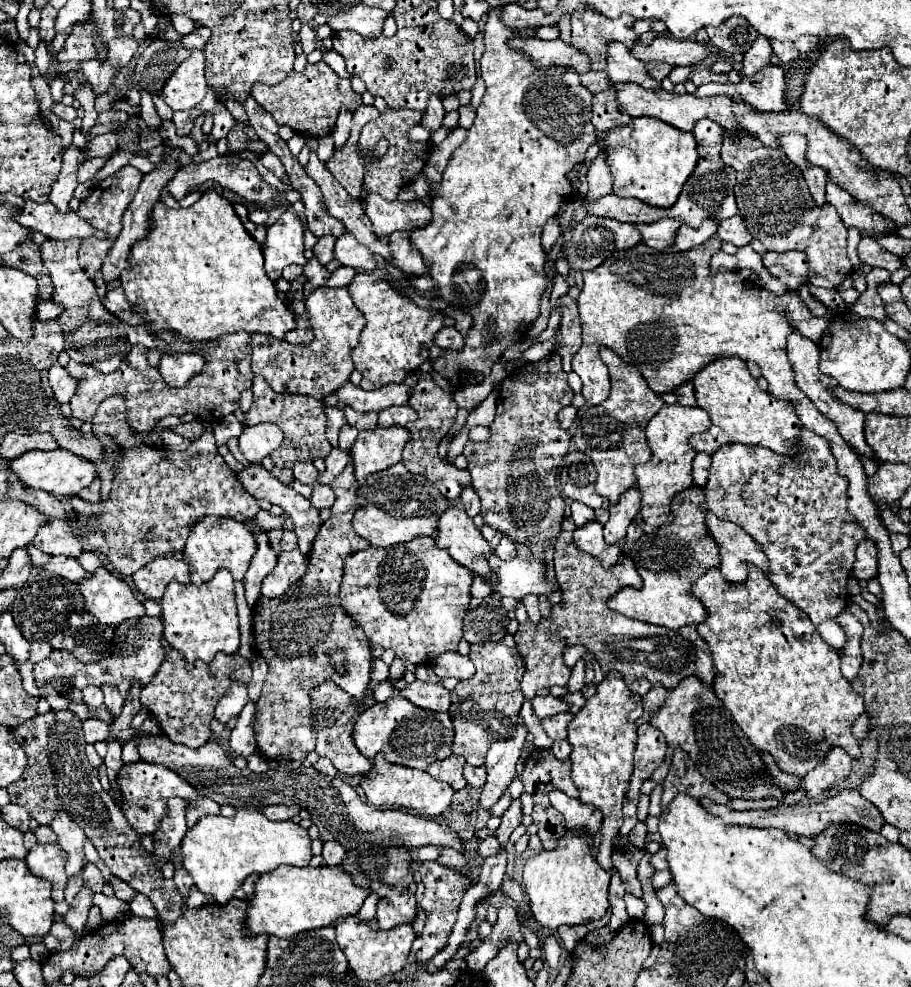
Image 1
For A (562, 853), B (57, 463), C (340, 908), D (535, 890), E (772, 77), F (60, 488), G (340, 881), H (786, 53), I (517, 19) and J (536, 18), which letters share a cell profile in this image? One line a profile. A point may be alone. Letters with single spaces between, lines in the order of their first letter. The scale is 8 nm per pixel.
A D
B F
C G
E
H
I J

